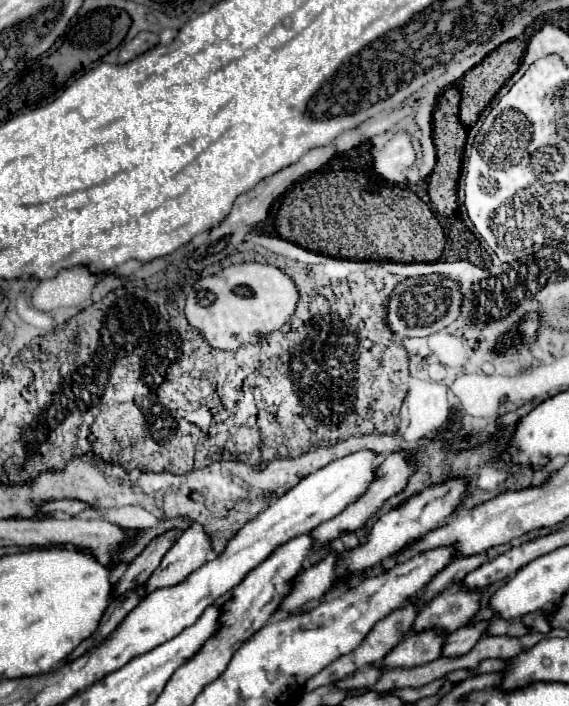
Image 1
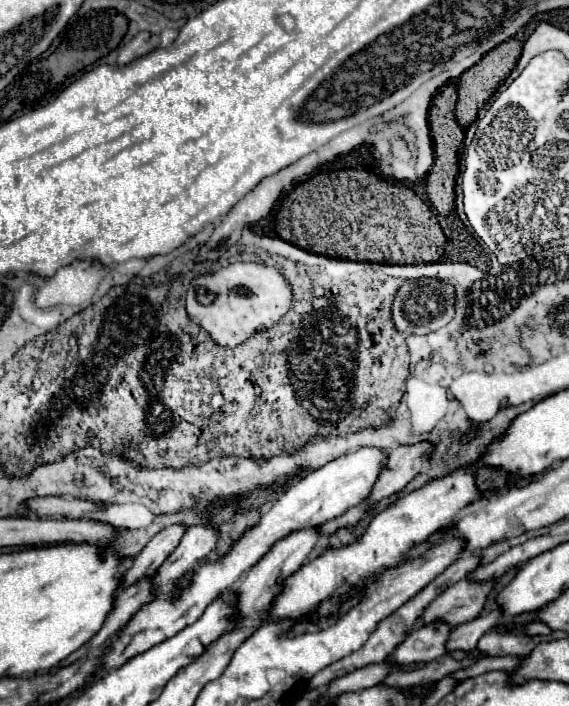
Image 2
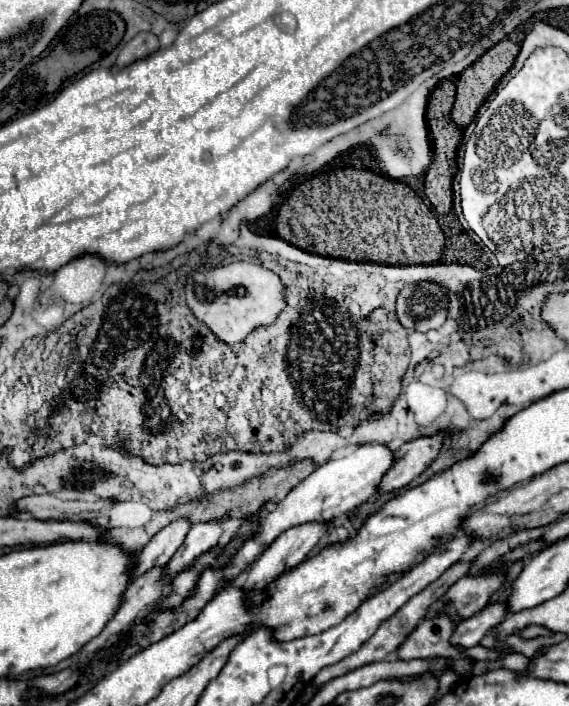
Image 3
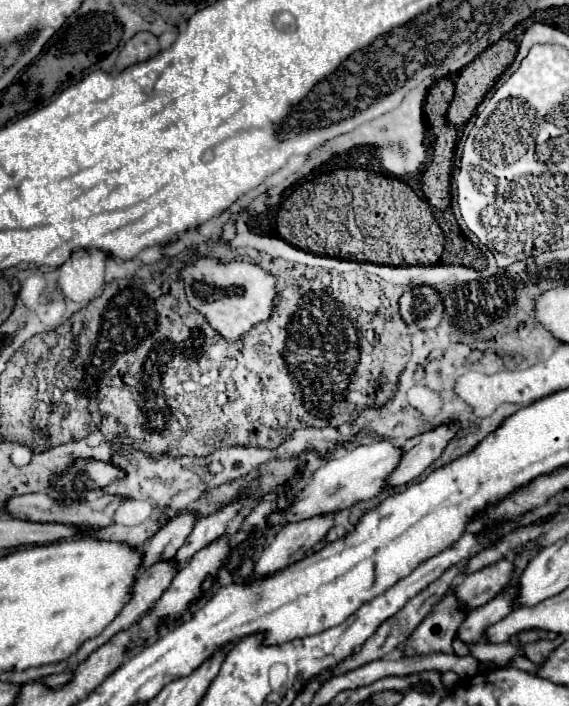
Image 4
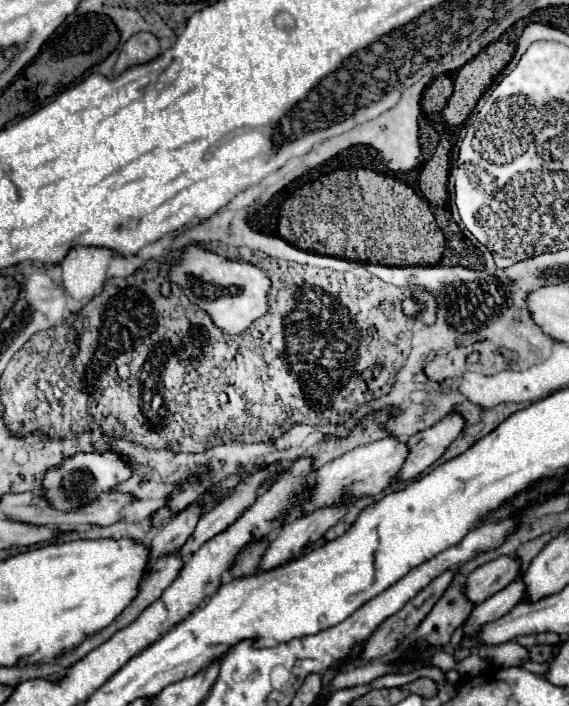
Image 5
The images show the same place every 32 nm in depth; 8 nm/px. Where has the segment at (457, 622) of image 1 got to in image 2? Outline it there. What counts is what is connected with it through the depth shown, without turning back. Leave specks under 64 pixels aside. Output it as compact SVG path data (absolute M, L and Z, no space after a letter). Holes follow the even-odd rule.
M460 580L428 604L428 608L420 616L420 622L444 622L454 630L456 626L470 622L480 614L492 586L492 580L488 584L472 584L470 580Z

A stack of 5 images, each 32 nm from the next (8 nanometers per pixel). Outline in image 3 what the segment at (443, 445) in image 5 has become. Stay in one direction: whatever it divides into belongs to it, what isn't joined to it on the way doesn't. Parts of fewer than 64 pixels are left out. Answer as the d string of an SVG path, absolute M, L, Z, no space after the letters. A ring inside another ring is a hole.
M444 434L432 436L432 438L418 438L412 442L402 442L402 444L390 444L390 452L394 456L392 468L382 476L376 496L396 492L404 488L408 482L412 482L422 470L438 456L440 446L442 446Z

